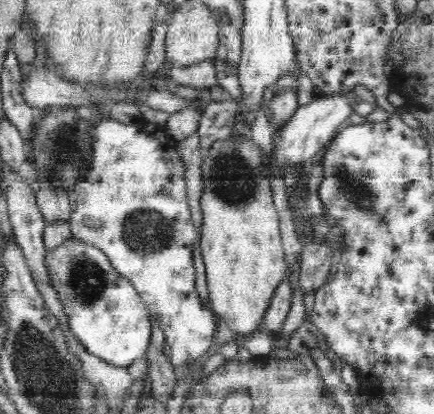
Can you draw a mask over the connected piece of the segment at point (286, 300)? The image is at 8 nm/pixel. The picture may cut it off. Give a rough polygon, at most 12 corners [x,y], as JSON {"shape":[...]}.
{"shape":[[282,280],[260,332],[274,334],[284,326],[294,289]]}

